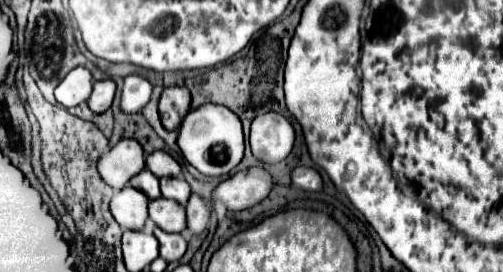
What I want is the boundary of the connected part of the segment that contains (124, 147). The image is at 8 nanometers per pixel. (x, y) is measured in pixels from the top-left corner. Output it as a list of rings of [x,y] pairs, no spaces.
[[[133,139],[119,141],[107,155],[99,161],[99,173],[107,185],[113,189],[123,189],[131,177],[145,169],[145,155],[141,145]]]

